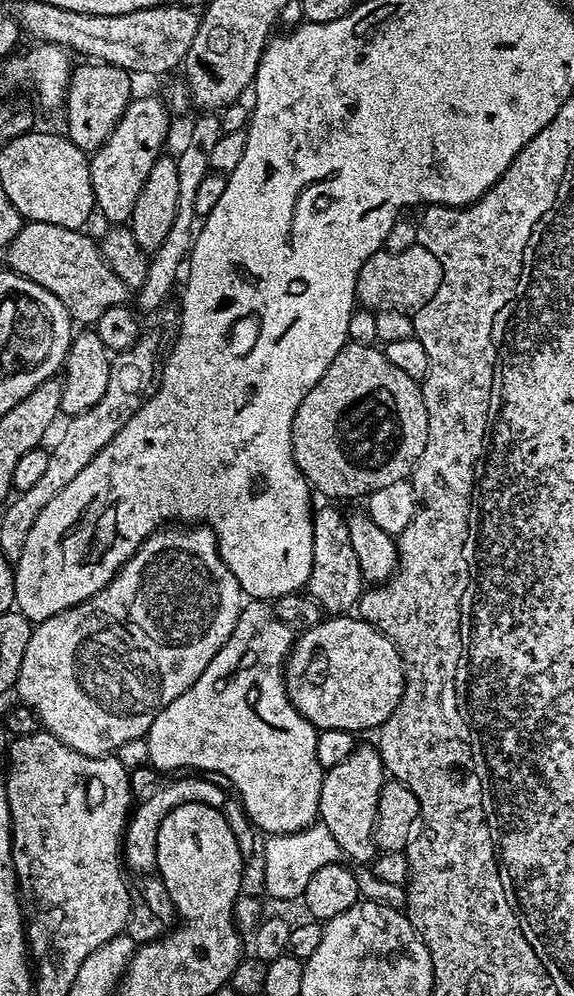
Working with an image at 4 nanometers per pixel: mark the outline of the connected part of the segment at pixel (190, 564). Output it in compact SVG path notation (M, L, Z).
M161 526L149 534L142 546L116 572L116 576L98 594L82 601L70 610L62 610L62 614L54 614L54 618L39 621L30 634L30 642L26 642L26 654L22 654L22 666L16 679L14 696L19 703L28 708L36 716L39 727L54 738L58 738L66 746L78 750L78 754L87 756L111 756L125 742L132 742L147 737L154 718L178 694L190 690L194 682L198 682L198 674L210 666L214 654L222 650L224 643L230 638L234 626L240 617L242 593L238 586L238 578L230 574L230 566L222 562L222 554L216 545L216 536L207 526Z

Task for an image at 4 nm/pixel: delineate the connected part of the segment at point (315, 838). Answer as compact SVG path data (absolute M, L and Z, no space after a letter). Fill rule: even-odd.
M319 822L302 831L268 836L265 841L260 850L260 862L265 868L263 891L274 902L301 899L315 871L339 863L344 856L338 842L331 836L330 830Z

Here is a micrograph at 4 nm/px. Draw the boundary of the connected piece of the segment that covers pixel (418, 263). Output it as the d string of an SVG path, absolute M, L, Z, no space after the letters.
M415 244L406 250L375 252L358 270L356 279L356 299L369 310L382 308L399 308L415 310L421 308L438 290L442 282L442 266L440 260L430 254L422 245Z

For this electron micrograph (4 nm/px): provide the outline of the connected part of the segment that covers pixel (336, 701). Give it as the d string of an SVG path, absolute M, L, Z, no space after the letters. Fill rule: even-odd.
M332 614L327 618L321 618L314 627L306 629L305 632L301 632L295 637L288 662L284 665L284 684L288 688L290 702L298 710L298 714L302 714L302 718L309 720L317 730L329 728L359 734L359 732L368 732L371 728L372 731L379 730L386 722L386 718L390 718L390 714L394 714L404 689L404 663L394 642L390 642L390 638L383 636L373 624L367 624L365 620L352 614Z

